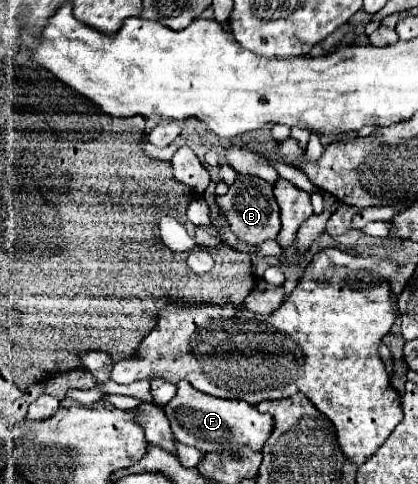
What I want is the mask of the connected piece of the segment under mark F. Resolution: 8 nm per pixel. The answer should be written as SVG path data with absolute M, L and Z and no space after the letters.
M187 381L177 383L177 395L165 405L165 415L171 421L171 429L177 441L195 447L201 453L221 451L221 453L231 453L233 457L241 455L241 447L251 447L253 451L259 453L275 427L271 415L259 413L243 399L213 397L197 391Z

